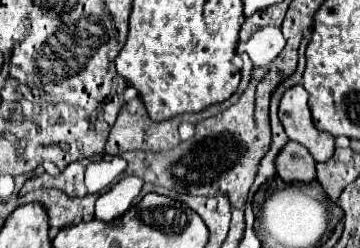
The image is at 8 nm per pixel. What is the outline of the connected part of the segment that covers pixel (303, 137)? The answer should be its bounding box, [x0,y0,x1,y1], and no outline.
[279,84,335,162]

